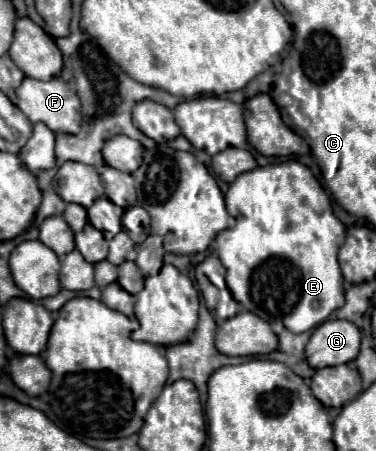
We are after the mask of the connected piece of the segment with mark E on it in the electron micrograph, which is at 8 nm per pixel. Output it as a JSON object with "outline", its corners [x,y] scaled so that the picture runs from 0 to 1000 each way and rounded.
{"outline":[[[761,355],[638,386],[601,426],[601,461],[628,497],[574,523],[561,554],[601,594],[601,630],[622,665],[660,692],[713,714],[745,705],[777,736],[819,736],[856,718],[888,687],[915,678],[915,616],[899,590],[899,554],[920,528],[920,506],[894,483],[872,430],[819,368],[787,355]]]}

